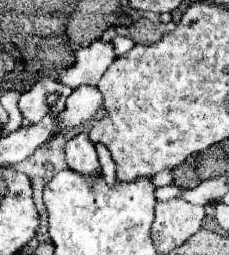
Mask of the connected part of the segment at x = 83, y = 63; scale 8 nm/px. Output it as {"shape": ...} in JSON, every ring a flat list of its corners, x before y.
{"shape":[[95,40,91,46,75,52,75,64,63,76,59,76,59,82,69,88,79,88,83,84,99,84,101,76,115,62,115,58,117,54,111,42]]}

